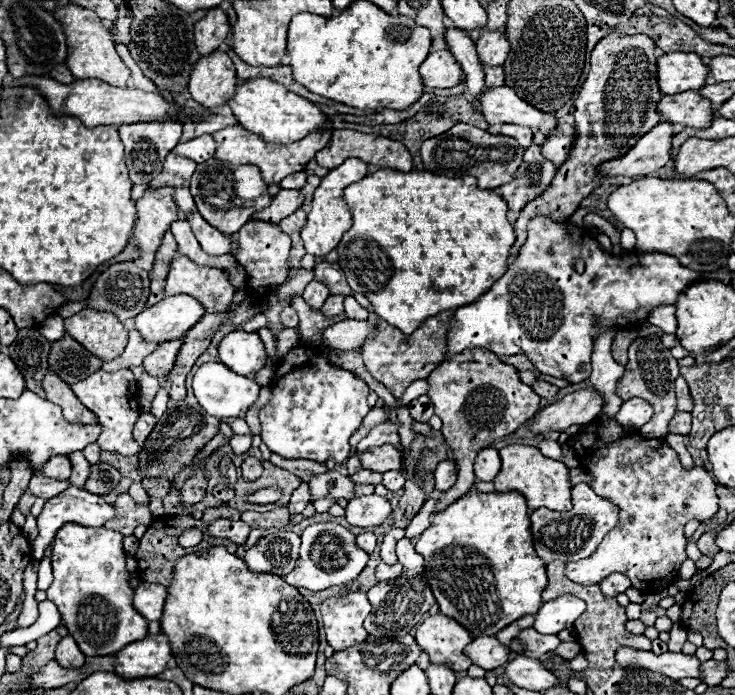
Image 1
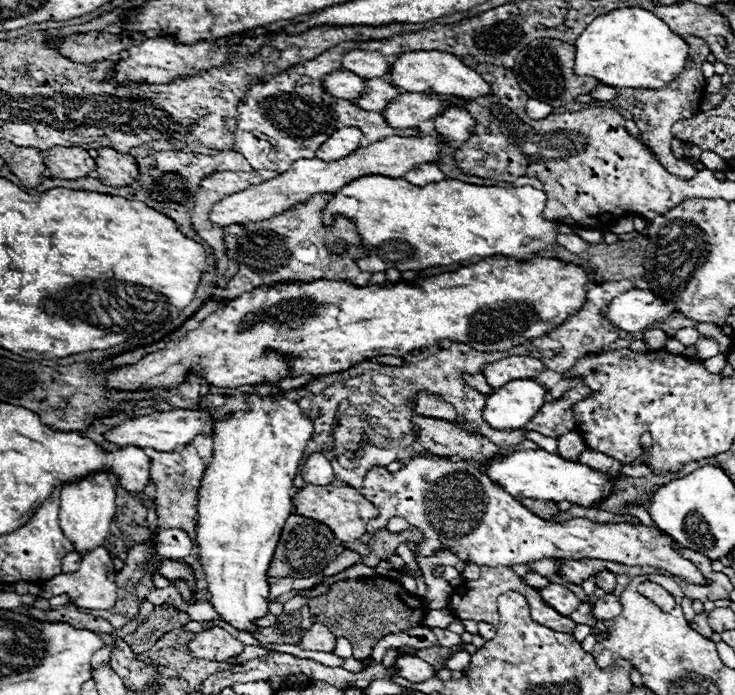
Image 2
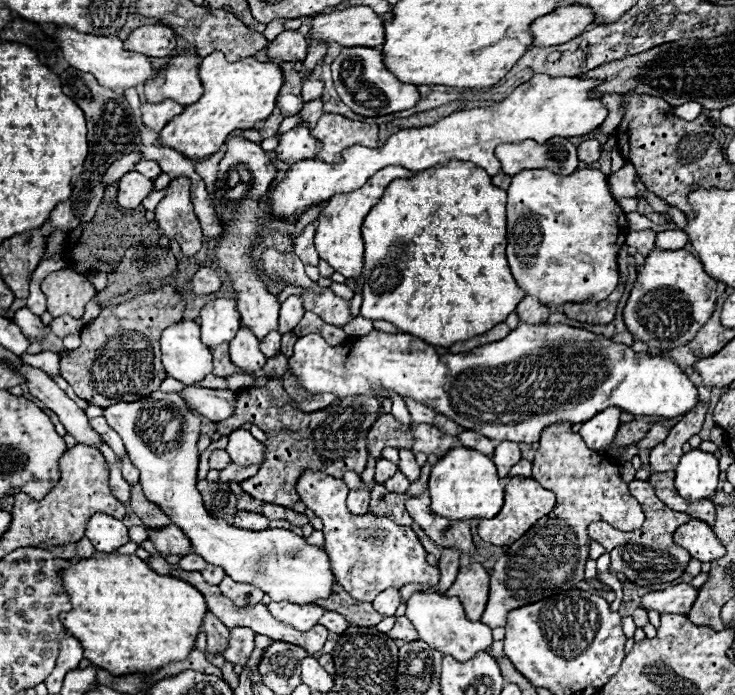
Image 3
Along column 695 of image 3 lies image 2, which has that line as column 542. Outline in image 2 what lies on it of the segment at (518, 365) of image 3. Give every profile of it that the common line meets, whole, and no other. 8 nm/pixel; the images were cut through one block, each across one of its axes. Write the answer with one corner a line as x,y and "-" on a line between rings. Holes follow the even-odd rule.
534,378
514,380
488,396
484,418
494,428
522,430
546,404
546,388

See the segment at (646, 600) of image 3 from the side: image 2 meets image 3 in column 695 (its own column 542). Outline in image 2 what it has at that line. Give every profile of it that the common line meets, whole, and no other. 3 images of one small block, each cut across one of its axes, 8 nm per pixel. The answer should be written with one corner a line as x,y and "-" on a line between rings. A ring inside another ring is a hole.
548,584
548,586
540,588
538,594
542,596
544,604
554,608
562,616
570,616
580,604
580,600
570,590
566,590
564,586
558,586
558,584

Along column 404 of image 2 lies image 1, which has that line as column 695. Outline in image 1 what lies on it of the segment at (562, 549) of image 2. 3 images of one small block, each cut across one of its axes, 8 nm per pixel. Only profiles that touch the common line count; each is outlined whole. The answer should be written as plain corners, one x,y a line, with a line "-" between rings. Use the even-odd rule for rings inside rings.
598,418
586,428
582,428
578,434
568,438
568,446
574,448
582,468
592,476
592,490
600,494
602,498
608,498
614,506
618,506
618,524
604,536
598,550
592,554
592,558
584,558
578,562
570,562
566,566
566,576
582,586
600,584
610,574
624,574
632,580
632,586
640,592
656,592
668,588
682,566
686,556
686,536
684,526
690,520
710,520
718,512
718,496
716,496
716,482
714,478
702,468
684,468
680,464
678,454
668,446
664,438
660,440
646,440
640,438
638,430
624,430
614,418
608,422
608,418

